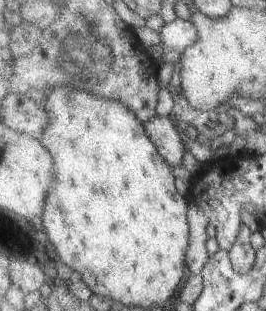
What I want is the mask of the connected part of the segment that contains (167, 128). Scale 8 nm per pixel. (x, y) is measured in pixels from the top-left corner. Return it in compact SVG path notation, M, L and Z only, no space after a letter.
M154 117L154 121L148 121L145 125L162 155L174 167L184 166L184 155L188 151L185 147L184 136L180 135L176 129L172 117Z

